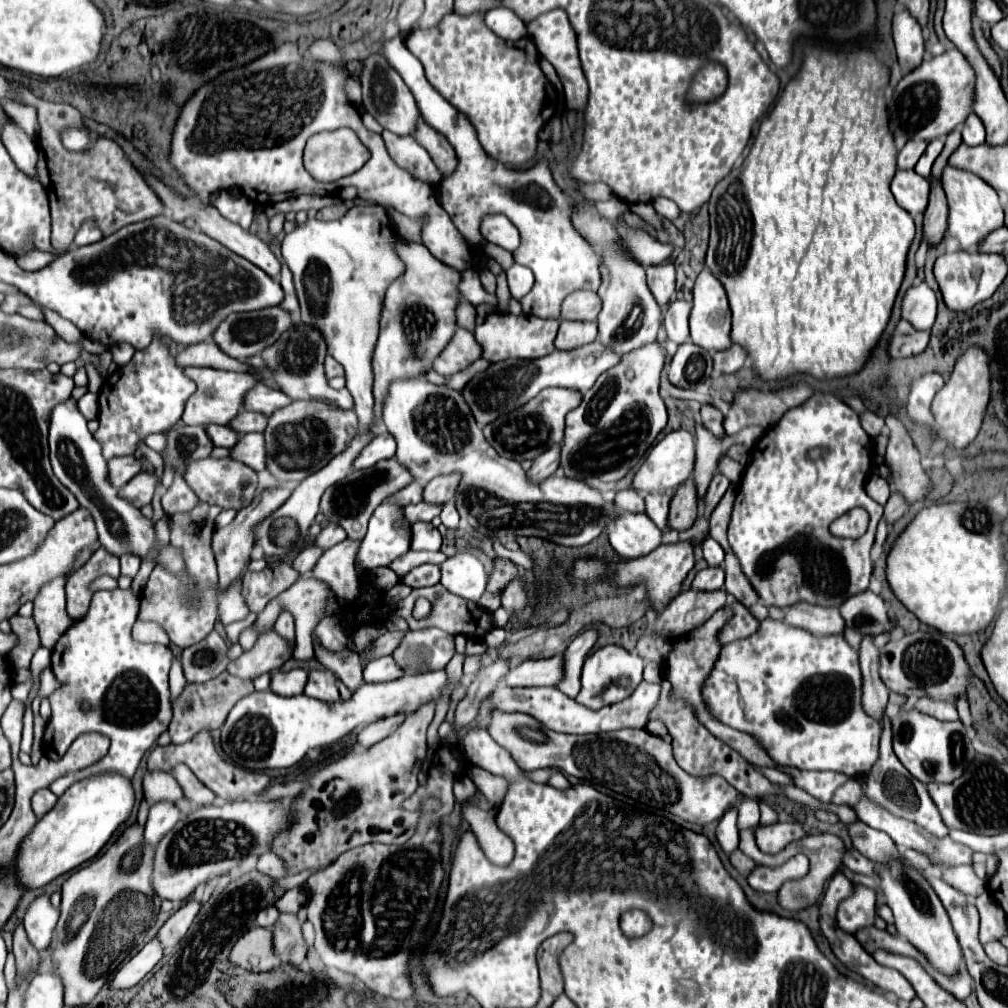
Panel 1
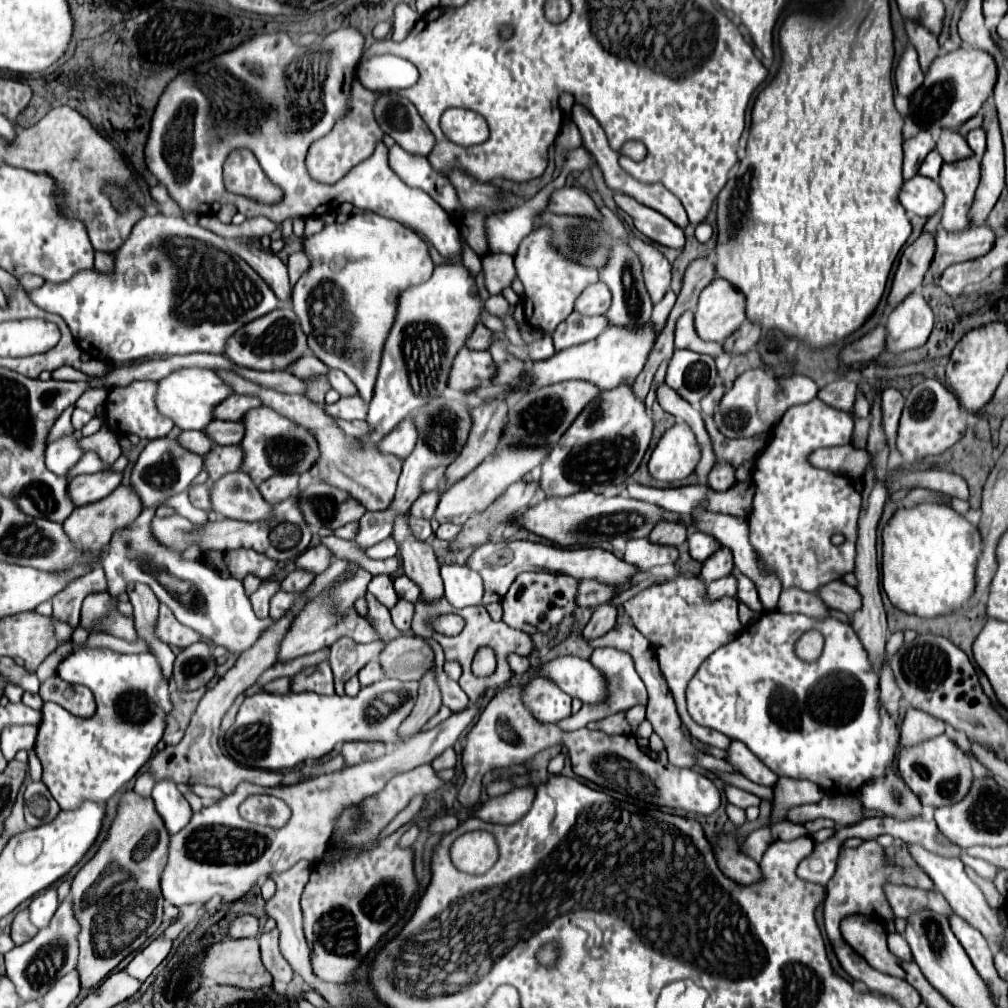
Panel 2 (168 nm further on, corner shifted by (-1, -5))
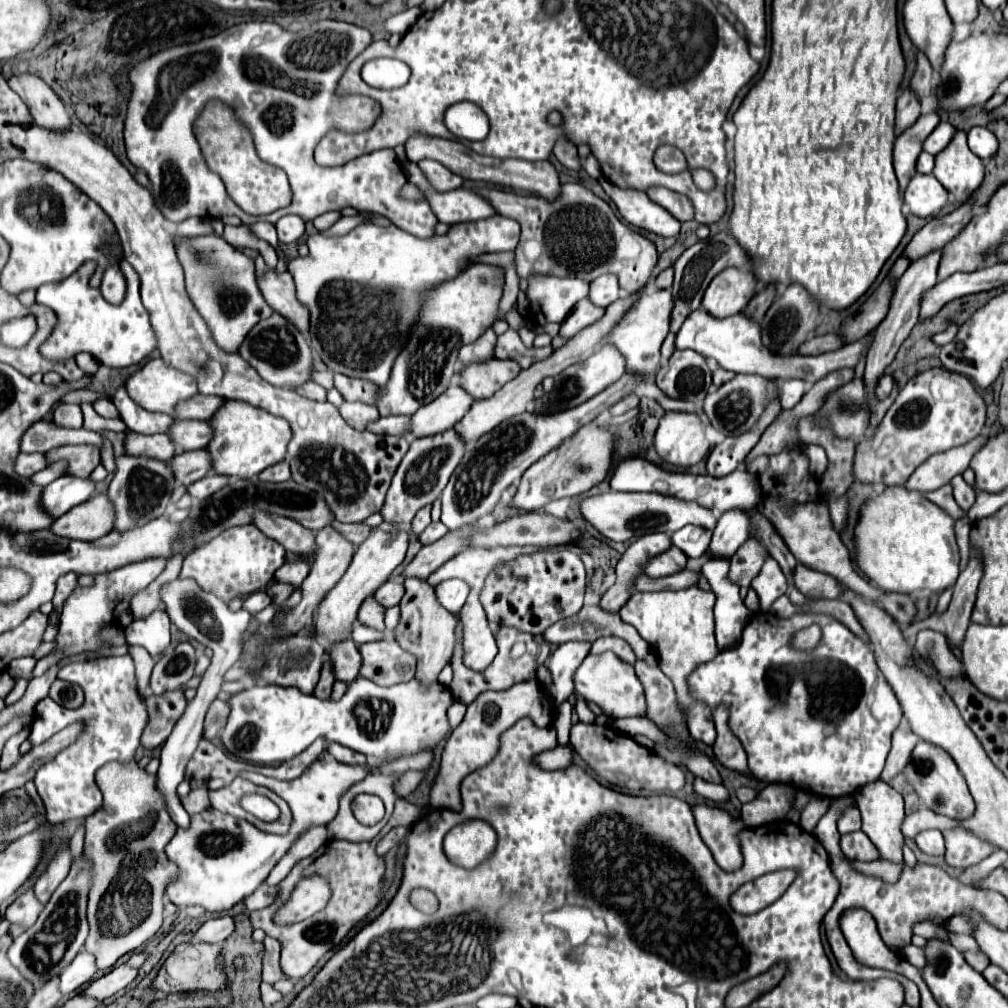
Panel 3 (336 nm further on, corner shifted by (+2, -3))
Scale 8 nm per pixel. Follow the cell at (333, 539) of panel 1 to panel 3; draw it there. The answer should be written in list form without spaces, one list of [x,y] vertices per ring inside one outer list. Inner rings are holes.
[[[295,559],[291,563],[285,563],[283,567],[279,567],[279,571],[275,573],[275,581],[281,583],[293,583],[295,587],[299,587],[303,583],[303,579],[309,575],[309,561],[305,559]]]

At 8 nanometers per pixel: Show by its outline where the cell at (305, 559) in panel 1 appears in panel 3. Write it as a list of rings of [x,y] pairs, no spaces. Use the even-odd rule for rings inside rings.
[[[275,581],[275,583],[271,583],[265,591],[269,591],[273,603],[277,603],[277,601],[285,601],[285,599],[295,591],[295,587],[289,585],[289,583],[277,583],[277,581]]]

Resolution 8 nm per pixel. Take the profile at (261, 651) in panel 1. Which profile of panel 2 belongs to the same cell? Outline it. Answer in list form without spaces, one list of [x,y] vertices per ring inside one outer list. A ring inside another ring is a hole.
[[[358,567],[352,573],[352,577],[344,579],[344,581],[338,581],[332,587],[318,593],[316,601],[310,601],[300,611],[300,615],[294,619],[292,629],[288,631],[286,639],[280,645],[280,653],[278,653],[280,657],[278,659],[284,661],[284,659],[294,659],[294,657],[300,657],[300,655],[306,655],[306,653],[314,653],[314,651],[320,651],[320,649],[330,649],[340,637],[350,637],[356,643],[376,641],[378,635],[370,627],[370,623],[366,619],[362,619],[356,613],[356,609],[352,609],[356,599],[366,595],[366,587],[368,587],[370,579],[372,579],[372,575],[368,571],[364,571],[362,567]]]

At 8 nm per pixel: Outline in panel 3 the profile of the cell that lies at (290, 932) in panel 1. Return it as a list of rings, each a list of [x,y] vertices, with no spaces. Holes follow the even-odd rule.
[[[265,937],[265,957],[263,957],[263,981],[277,983],[283,979],[283,969],[279,963],[279,941],[273,937]]]

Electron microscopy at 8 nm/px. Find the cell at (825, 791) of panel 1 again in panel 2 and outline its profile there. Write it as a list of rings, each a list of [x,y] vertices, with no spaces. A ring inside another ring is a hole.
[[[732,741],[732,745],[726,749],[726,761],[734,767],[734,769],[738,769],[744,777],[748,777],[750,781],[754,781],[754,783],[758,783],[758,785],[766,785],[766,787],[772,787],[774,783],[776,783],[776,775],[764,765],[764,763],[760,763],[754,755],[752,755],[752,751],[744,745],[744,743],[740,743],[740,741]]]

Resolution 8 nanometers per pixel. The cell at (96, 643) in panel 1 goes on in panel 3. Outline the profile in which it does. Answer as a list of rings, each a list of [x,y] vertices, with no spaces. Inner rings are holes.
[[[129,655],[67,663],[59,669],[59,679],[77,683],[85,691],[85,703],[79,709],[67,709],[49,696],[39,701],[35,707],[35,719],[29,735],[31,745],[45,743],[57,731],[73,723],[81,721],[85,723],[85,727],[69,747],[65,747],[53,761],[47,761],[43,767],[39,767],[35,775],[35,787],[45,805],[47,821],[51,825],[69,819],[89,817],[101,807],[103,795],[95,781],[97,769],[111,761],[133,761],[141,745],[141,735],[149,723],[149,713],[143,697],[137,691],[135,667]]]

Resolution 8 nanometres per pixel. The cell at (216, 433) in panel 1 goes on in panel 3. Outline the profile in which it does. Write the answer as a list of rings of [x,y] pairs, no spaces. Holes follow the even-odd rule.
[[[129,433],[125,439],[125,451],[127,455],[149,455],[155,459],[173,459],[175,445],[169,435],[137,435]]]

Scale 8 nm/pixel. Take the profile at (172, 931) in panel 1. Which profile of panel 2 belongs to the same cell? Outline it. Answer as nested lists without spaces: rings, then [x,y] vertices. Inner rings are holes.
[[[162,937],[154,939],[146,949],[142,949],[142,951],[136,953],[136,957],[126,965],[124,971],[130,977],[136,977],[138,981],[144,981],[166,959],[170,947],[172,947],[172,941],[166,941]]]

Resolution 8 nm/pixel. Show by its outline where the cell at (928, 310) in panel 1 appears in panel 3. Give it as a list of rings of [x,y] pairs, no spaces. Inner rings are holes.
[[[697,309],[687,315],[687,319],[683,321],[683,325],[677,333],[677,339],[675,339],[677,349],[693,349],[705,357],[713,357],[723,369],[733,371],[733,373],[757,373],[767,379],[789,379],[791,377],[791,379],[803,379],[807,383],[817,383],[825,375],[845,369],[845,367],[855,369],[859,365],[861,357],[867,355],[871,343],[873,343],[873,333],[865,335],[859,341],[845,345],[841,351],[821,353],[815,357],[795,355],[793,359],[777,359],[777,355],[769,355],[769,349],[765,349],[762,344],[759,323],[751,321],[743,313],[731,315],[729,319],[713,319],[713,317],[705,315],[703,309]]]

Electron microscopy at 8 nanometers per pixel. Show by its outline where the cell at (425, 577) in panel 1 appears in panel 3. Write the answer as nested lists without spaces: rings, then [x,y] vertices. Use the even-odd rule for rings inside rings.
[[[387,579],[373,595],[383,607],[393,607],[393,605],[399,605],[399,601],[403,599],[403,593],[405,593],[403,583]]]

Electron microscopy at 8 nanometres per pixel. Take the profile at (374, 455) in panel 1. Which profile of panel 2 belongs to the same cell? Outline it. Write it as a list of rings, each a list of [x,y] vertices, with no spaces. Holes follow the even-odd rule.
[[[404,419],[400,425],[396,425],[396,429],[392,429],[392,433],[388,433],[378,447],[384,453],[392,453],[402,459],[408,457],[408,453],[412,453],[416,447],[416,427],[412,425],[412,419]]]

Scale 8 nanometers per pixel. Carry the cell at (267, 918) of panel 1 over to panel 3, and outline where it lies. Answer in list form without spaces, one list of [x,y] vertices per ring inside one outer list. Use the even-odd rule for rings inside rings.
[[[223,915],[217,919],[209,919],[207,923],[203,923],[199,927],[199,931],[195,933],[193,941],[201,943],[223,943],[231,933],[235,931],[235,919],[231,915]]]

